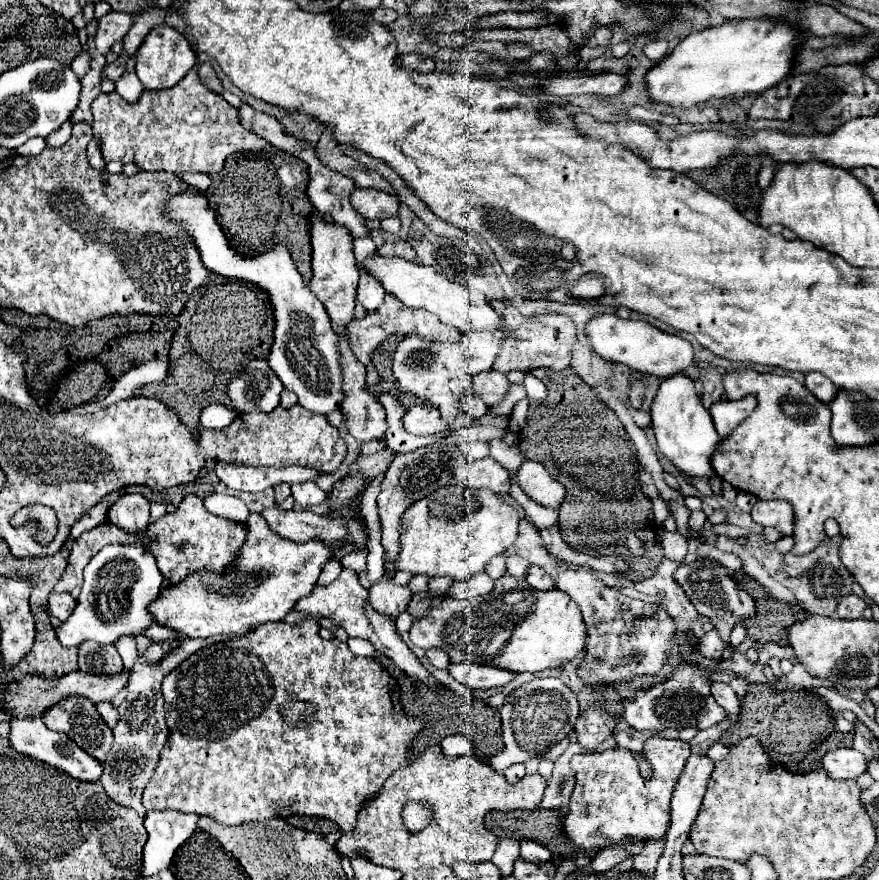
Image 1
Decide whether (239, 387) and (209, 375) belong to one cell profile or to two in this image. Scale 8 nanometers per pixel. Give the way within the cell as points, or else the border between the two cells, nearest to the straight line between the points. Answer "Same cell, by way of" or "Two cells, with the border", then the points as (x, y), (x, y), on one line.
Two cells, with the border (235, 410), (228, 396), (230, 382), (236, 376), (239, 376), (252, 360), (266, 359)

